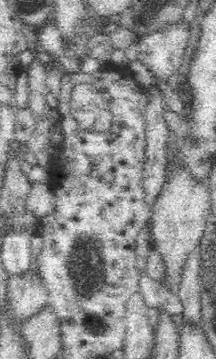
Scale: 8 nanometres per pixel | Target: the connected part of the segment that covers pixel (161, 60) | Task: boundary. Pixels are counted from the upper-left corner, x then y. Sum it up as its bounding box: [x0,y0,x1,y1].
[135,23,189,80]

